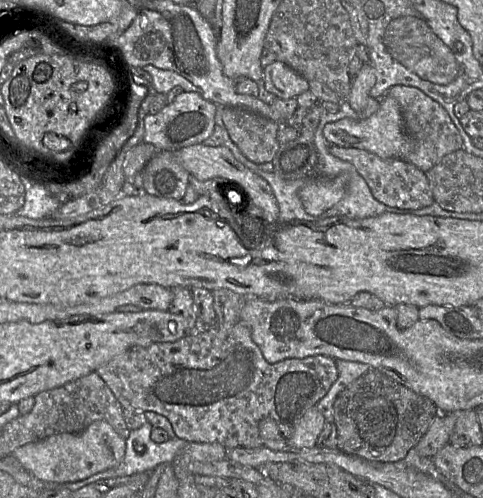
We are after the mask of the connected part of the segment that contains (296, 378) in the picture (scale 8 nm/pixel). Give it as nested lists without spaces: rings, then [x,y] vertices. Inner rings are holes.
[[[239,320],[229,332],[218,332],[215,325],[209,326],[207,330],[204,330],[204,327],[207,326],[201,326],[198,323],[194,331],[201,331],[200,334],[195,335],[195,332],[189,332],[188,335],[174,342],[152,343],[148,346],[130,348],[101,365],[96,371],[113,391],[123,408],[132,407],[143,411],[155,411],[169,419],[177,437],[188,442],[219,443],[226,448],[261,447],[259,424],[262,420],[273,419],[279,423],[294,425],[308,409],[324,397],[338,378],[336,360],[325,355],[314,355],[302,359],[289,358],[272,364],[267,362],[259,346],[252,339],[250,327],[242,320]]]

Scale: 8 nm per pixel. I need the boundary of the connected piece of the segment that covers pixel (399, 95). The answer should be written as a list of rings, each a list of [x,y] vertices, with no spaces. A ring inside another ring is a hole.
[[[396,85],[387,92],[399,103],[406,132],[414,140],[414,149],[406,157],[407,162],[426,173],[444,156],[463,148],[460,132],[446,110],[418,88]]]

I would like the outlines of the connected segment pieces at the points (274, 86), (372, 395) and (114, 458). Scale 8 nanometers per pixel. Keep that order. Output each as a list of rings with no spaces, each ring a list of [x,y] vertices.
[[[278,60],[266,66],[263,75],[266,90],[283,100],[297,98],[310,89],[301,74]]]
[[[369,370],[351,382],[334,403],[337,448],[370,461],[392,463],[403,460],[419,442],[439,414],[427,397],[397,383],[377,370]]]
[[[97,420],[78,433],[55,434],[18,447],[12,454],[35,477],[50,482],[76,482],[119,465],[126,440],[105,420]]]

